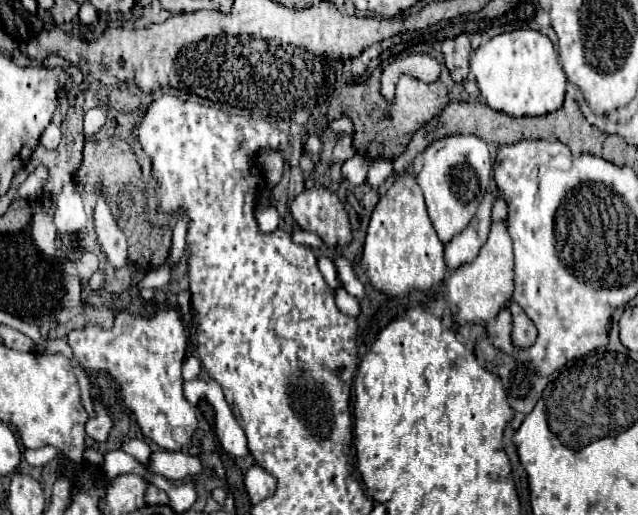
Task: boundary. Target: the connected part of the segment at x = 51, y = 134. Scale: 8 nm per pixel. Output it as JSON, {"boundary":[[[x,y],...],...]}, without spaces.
{"boundary":[[[53,123],[43,131],[43,135],[41,135],[41,139],[39,139],[39,143],[45,145],[47,149],[55,149],[55,147],[59,145],[59,141],[61,141],[61,131],[59,131],[59,127],[53,125]]]}

